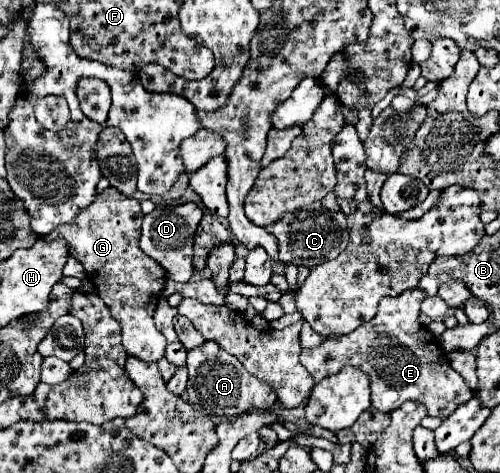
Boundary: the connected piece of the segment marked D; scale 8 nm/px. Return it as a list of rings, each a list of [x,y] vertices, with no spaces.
[[[187,202],[177,206],[159,206],[143,218],[143,234],[141,234],[139,246],[147,256],[157,260],[167,270],[169,280],[189,282],[189,278],[193,276],[193,264],[191,264],[193,234],[197,230],[201,216],[203,216],[203,210],[197,204]]]

